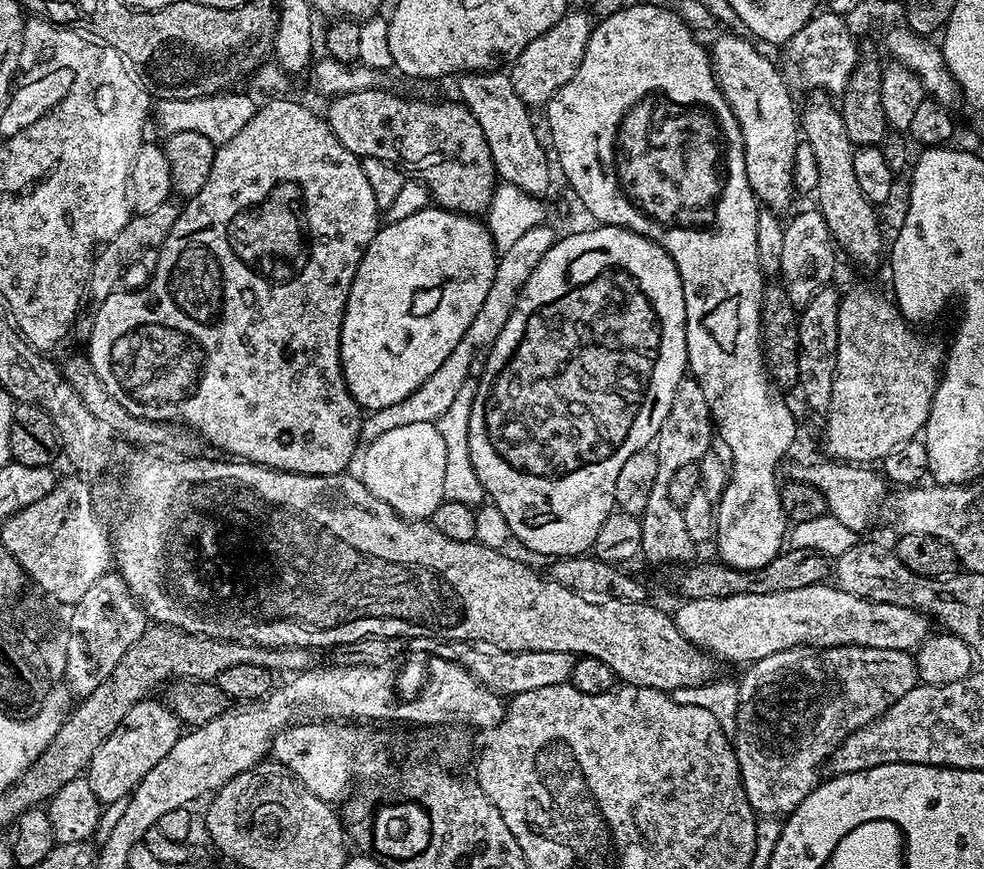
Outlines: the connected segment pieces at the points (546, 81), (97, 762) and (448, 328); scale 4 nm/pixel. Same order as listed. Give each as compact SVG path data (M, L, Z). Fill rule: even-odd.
M569 10L561 20L554 22L554 26L550 26L550 30L546 30L546 34L534 38L534 42L530 42L526 50L522 50L522 54L511 61L510 77L514 91L530 109L543 109L552 101L554 94L558 94L558 90L562 90L562 86L574 78L578 66L582 66L586 42L593 27L594 20L587 11Z
M153 698L140 701L135 704L122 718L114 733L106 738L106 742L95 751L94 758L90 760L86 769L86 775L90 782L91 792L103 805L114 802L121 803L140 784L141 778L150 772L170 751L182 735L179 720L171 709L163 702L156 702Z
M429 206L418 210L418 214L410 214L410 218L402 218L402 222L397 224L385 223L380 231L370 242L366 254L356 271L354 282L350 286L350 294L346 302L346 310L342 318L342 334L340 335L340 361L342 362L342 374L350 394L360 405L361 409L374 413L380 408L394 406L394 402L402 402L418 386L422 386L430 374L442 366L442 362L447 355L456 347L458 342L466 334L470 322L474 322L474 314L478 314L478 309L482 306L482 301L486 299L486 294L490 290L490 282L494 282L494 270L498 259L498 251L491 235L488 232L487 223L483 219L475 216L466 216L463 212L452 212L449 208L439 206Z

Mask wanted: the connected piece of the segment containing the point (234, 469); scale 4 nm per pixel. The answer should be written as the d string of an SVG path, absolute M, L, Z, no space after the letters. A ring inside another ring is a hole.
M160 458L164 460L148 460L145 464L140 464L137 468L132 468L128 472L128 477L124 480L124 485L120 488L120 497L116 500L116 505L112 508L112 513L106 516L106 527L110 533L112 541L112 551L114 553L114 564L118 569L120 576L126 582L126 586L130 586L130 590L136 595L137 602L144 607L144 612L148 615L149 621L158 624L169 624L175 628L186 630L190 634L198 634L199 636L209 636L215 640L233 640L234 642L242 642L243 644L256 644L260 648L310 648L313 650L321 650L320 648L335 649L339 645L352 644L360 639L370 639L372 637L386 636L402 636L405 638L419 638L422 636L432 636L435 640L481 640L482 642L490 642L494 646L498 646L507 652L529 652L530 650L554 650L555 652L570 652L577 657L593 656L602 662L606 662L606 666L610 666L610 670L614 670L617 681L624 684L633 684L639 688L653 688L659 692L671 693L679 688L686 686L698 686L706 684L709 680L717 675L717 661L708 653L702 651L698 646L694 646L680 633L675 619L671 615L668 616L660 608L655 608L652 602L635 604L634 602L622 602L621 600L601 600L599 598L589 598L580 596L574 590L566 590L566 586L562 586L558 582L554 582L550 578L539 576L532 568L527 568L520 560L515 560L512 556L507 556L507 551L499 548L487 548L476 543L475 540L470 542L454 542L450 538L446 538L446 534L438 534L438 530L427 519L405 519L391 508L381 498L375 497L374 494L363 484L361 477L354 474L345 474L341 479L304 479L297 472L280 472L277 468L266 468L262 464L250 464L239 458L220 458L224 460L204 460L205 458Z

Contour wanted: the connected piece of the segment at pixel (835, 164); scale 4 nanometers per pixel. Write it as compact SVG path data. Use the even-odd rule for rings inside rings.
M835 103L812 104L798 120L802 129L802 140L814 150L817 162L818 182L814 191L818 209L829 234L835 241L835 247L845 252L856 264L864 268L872 268L880 260L880 251L885 251L886 240L880 237L880 220L876 217L877 209L862 194L858 186L857 175L854 174L854 156L856 148L846 135L846 126L840 117L840 109Z

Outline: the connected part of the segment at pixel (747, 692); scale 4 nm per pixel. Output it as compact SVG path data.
M804 646L804 656L792 656L792 654L770 654L761 660L753 660L747 665L748 668L738 680L738 695L740 705L736 711L736 731L734 733L734 747L738 766L740 767L740 781L744 787L744 796L750 802L752 809L764 818L784 818L792 812L800 803L802 798L806 798L816 789L816 785L822 779L821 768L827 765L832 751L842 743L847 736L854 730L869 724L871 720L877 720L884 711L902 694L906 694L910 689L915 688L918 683L916 674L916 661L912 652L903 652L902 650L878 650L870 646L838 646L837 648L817 648L815 646Z

